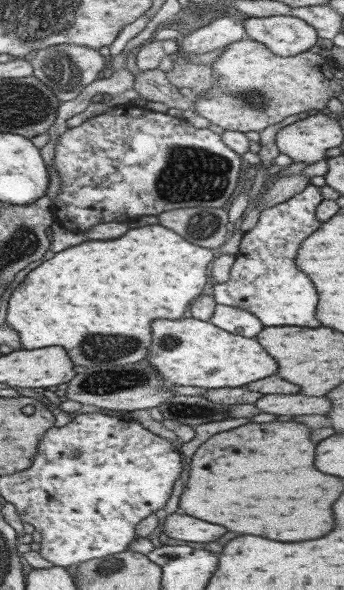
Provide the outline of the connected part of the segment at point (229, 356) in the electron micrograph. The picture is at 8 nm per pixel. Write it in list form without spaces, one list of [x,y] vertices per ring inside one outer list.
[[[192,317],[154,321],[154,345],[150,345],[150,357],[146,357],[146,361],[159,377],[171,385],[203,387],[206,390],[240,387],[276,371],[274,359],[266,355],[254,339],[227,333],[213,323]]]

